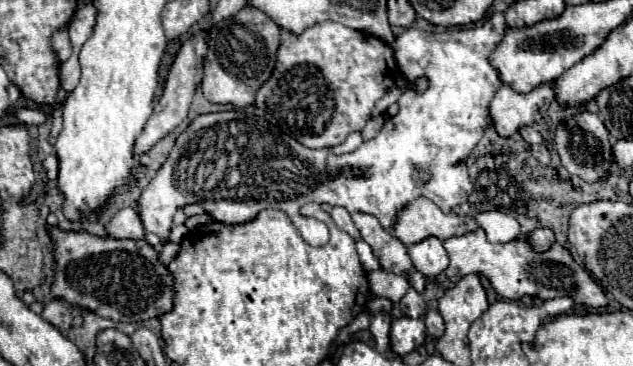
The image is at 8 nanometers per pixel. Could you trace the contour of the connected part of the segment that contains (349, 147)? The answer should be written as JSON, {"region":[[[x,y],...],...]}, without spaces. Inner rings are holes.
{"region":[[[352,133],[342,145],[334,147],[334,153],[350,153],[350,151],[358,149],[360,145],[362,145],[362,137],[360,137],[360,133]]]}

